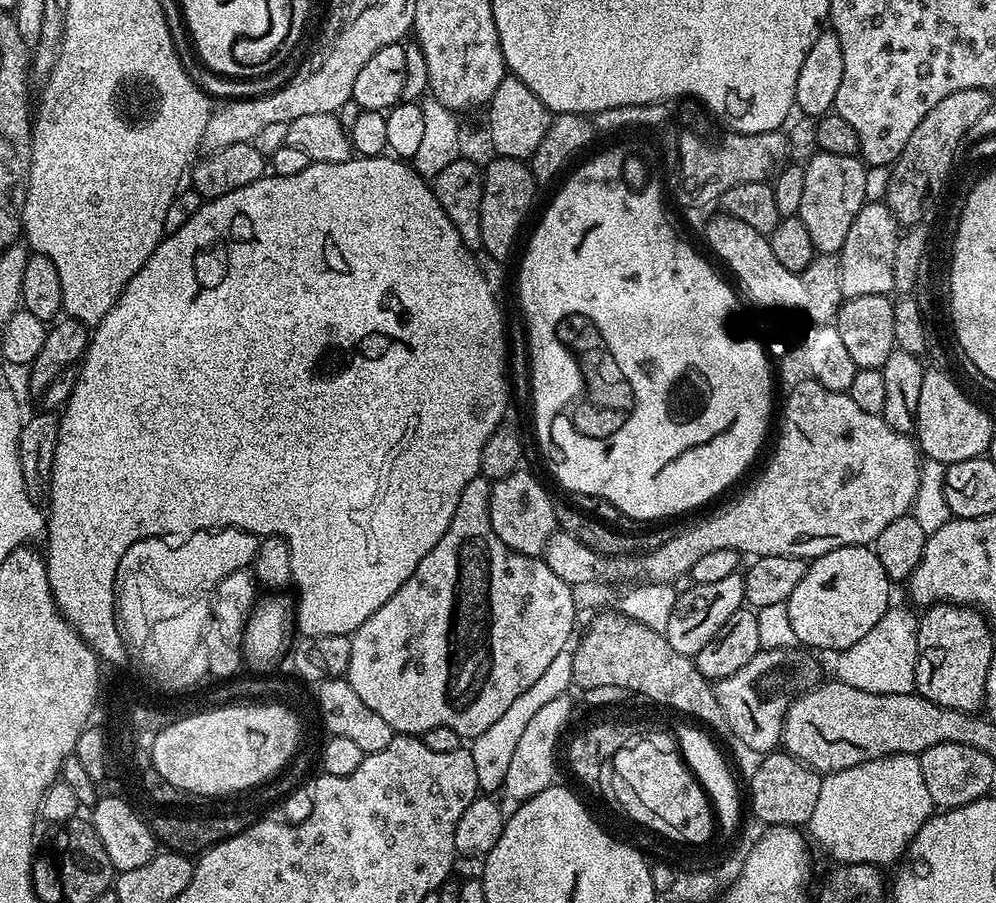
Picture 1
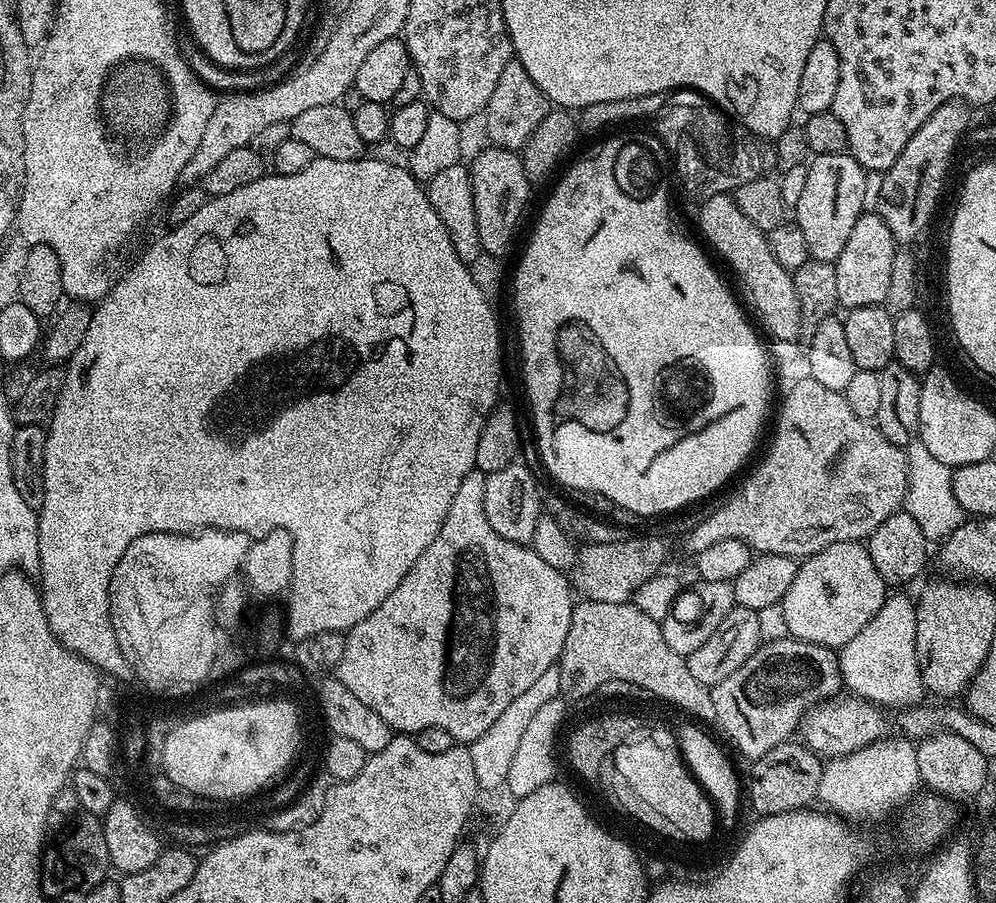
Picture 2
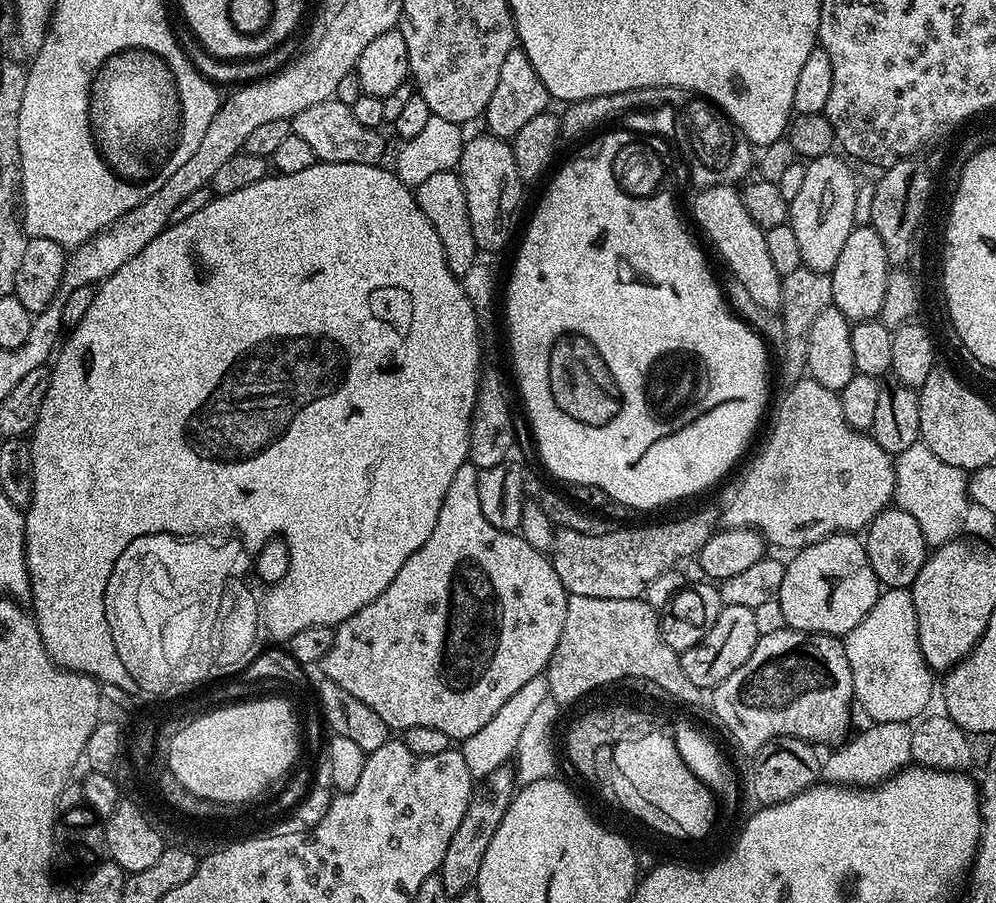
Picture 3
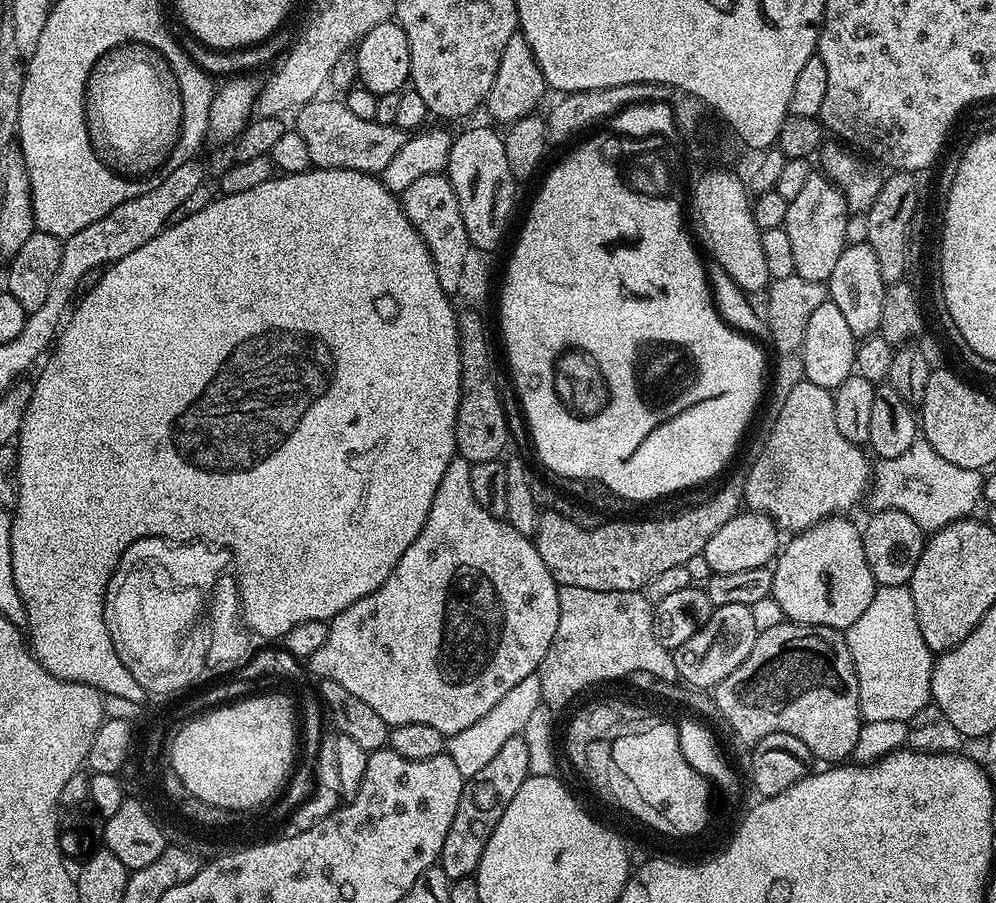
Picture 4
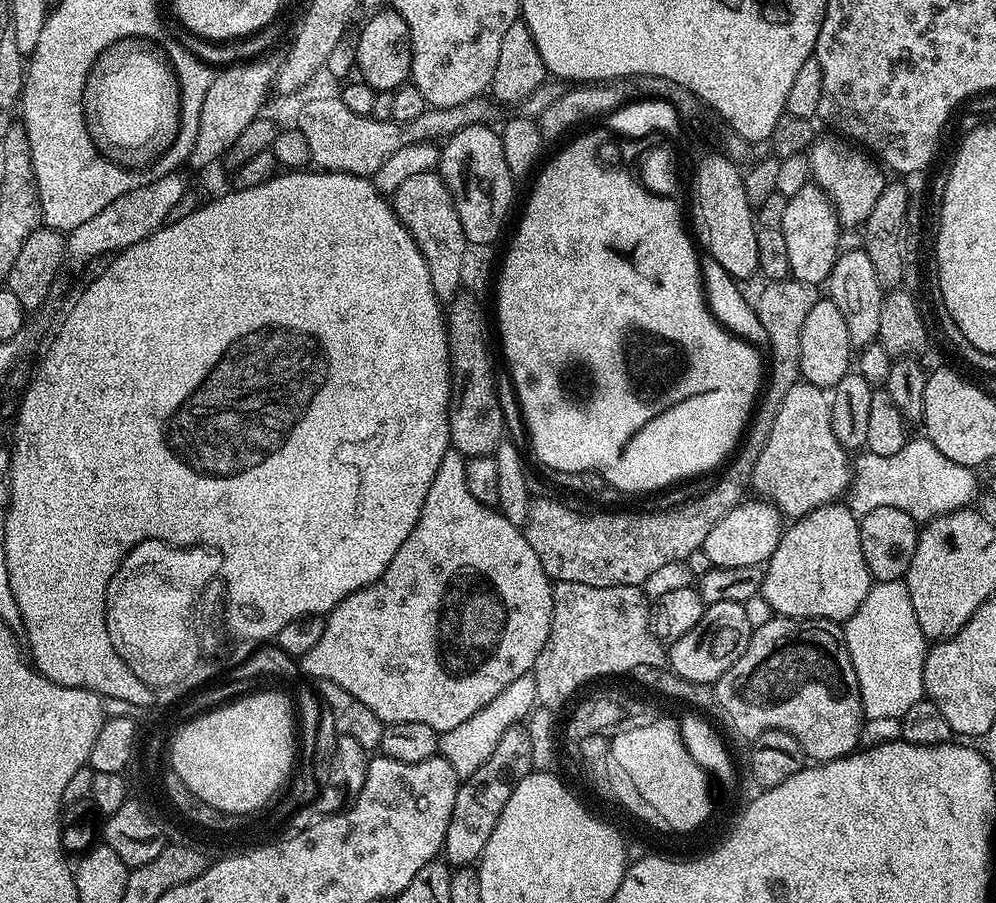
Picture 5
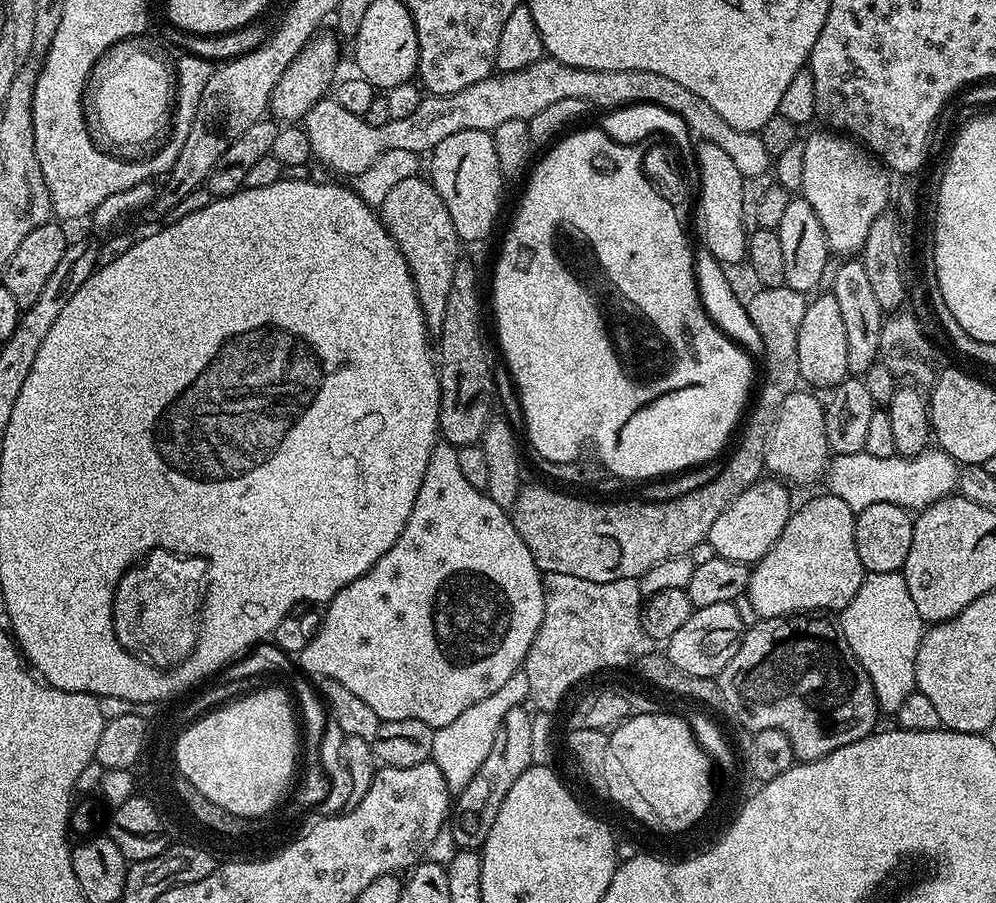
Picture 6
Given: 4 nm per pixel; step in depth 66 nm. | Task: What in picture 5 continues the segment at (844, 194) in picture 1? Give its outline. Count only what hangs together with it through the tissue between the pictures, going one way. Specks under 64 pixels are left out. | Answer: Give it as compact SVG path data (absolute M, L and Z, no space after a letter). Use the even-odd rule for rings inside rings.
M809 182L798 190L798 194L788 197L786 211L782 213L780 223L782 238L786 238L786 247L790 258L791 279L803 284L823 285L830 270L834 270L836 257L842 251L840 231L842 226L836 218L836 212L828 201L828 196L815 182Z

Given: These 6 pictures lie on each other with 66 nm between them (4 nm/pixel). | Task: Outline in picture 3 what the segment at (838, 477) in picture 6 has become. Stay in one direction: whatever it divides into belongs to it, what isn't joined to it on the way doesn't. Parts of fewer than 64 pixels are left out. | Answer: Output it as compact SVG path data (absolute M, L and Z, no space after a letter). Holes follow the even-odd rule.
M917 441L910 449L900 452L895 463L895 505L910 514L919 524L924 540L929 546L948 544L957 536L972 511L968 497L967 473L963 469L950 466L940 458L923 441Z

